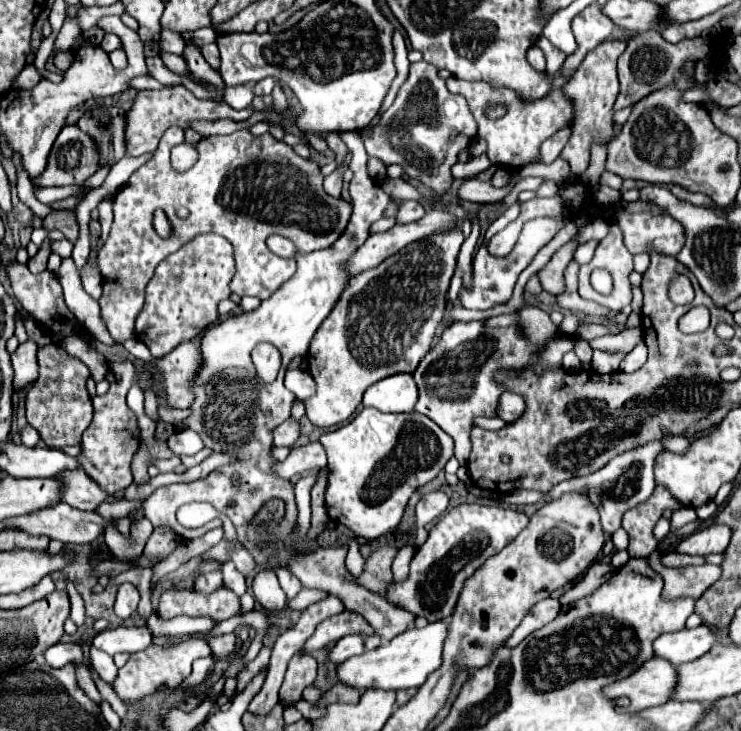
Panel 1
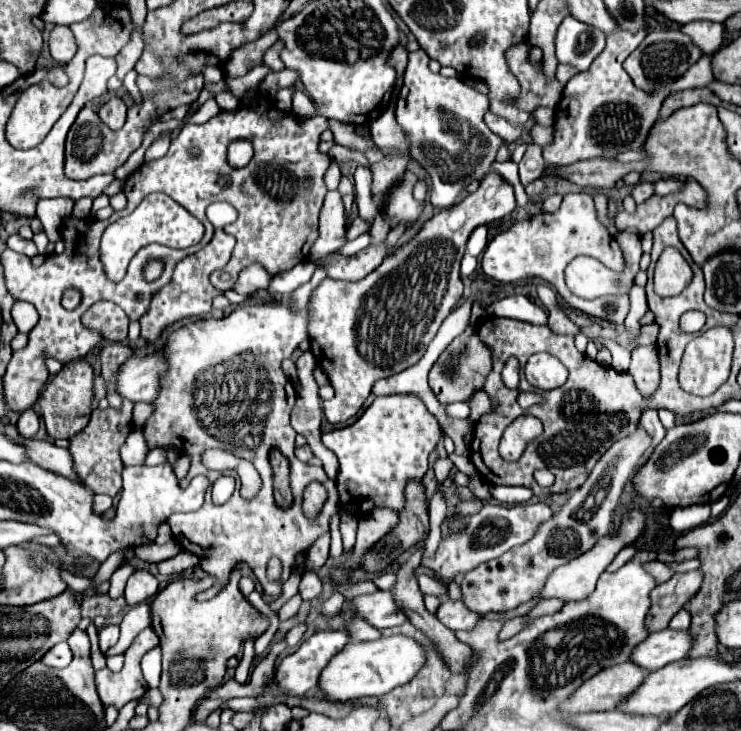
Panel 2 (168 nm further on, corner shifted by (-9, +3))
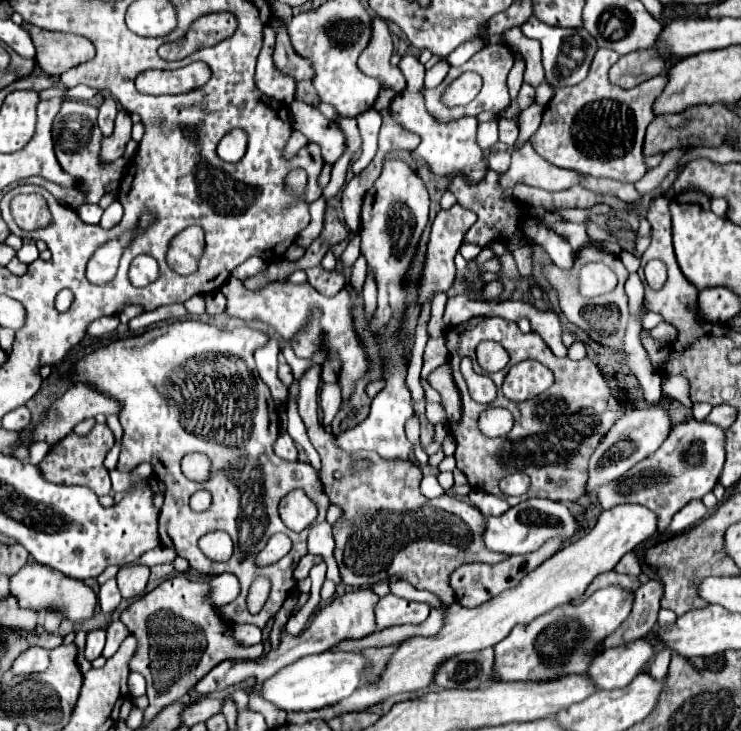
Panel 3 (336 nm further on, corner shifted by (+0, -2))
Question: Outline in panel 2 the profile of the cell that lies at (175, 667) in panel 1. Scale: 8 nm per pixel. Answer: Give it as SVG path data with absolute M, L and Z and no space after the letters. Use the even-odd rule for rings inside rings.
M147 627L134 638L132 646L126 650L124 668L120 672L110 672L110 670L96 672L96 686L104 708L106 706L122 708L130 700L136 700L146 694L148 686L140 670L140 660L148 650L159 644L160 639L152 627Z

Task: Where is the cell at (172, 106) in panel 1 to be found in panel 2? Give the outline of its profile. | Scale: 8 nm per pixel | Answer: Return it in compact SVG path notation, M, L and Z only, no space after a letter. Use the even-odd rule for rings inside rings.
M164 74L160 80L152 80L148 76L138 76L136 80L140 94L142 94L142 104L134 104L128 108L128 120L122 126L122 130L112 132L106 128L106 124L98 118L98 114L90 108L82 108L76 122L72 124L68 138L66 138L66 164L64 172L72 180L82 180L90 178L94 174L106 174L114 172L118 166L122 166L128 156L142 146L142 138L148 132L150 126L158 122L160 116L170 112L172 108L178 108L182 104L192 104L200 90L202 90L202 74L192 74L184 82L176 82L170 74Z

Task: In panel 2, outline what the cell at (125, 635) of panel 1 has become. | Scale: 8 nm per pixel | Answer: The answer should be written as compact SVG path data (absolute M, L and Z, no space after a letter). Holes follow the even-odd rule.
M104 626L104 628L100 628L98 636L100 636L100 650L106 652L108 648L112 648L118 642L120 628L118 626Z

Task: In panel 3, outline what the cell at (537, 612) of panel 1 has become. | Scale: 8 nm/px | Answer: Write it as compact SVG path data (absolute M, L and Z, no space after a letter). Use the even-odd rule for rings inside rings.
M387 595L377 603L377 629L405 623L423 623L429 617L431 607L427 603L407 601L397 595Z

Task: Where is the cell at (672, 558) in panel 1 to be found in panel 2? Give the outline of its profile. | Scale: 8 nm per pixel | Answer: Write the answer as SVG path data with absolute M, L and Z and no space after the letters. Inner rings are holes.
M652 562L652 564L648 566L648 570L650 570L652 576L654 576L656 580L660 580L660 582L664 582L664 578L670 578L670 574L674 574L674 570L672 570L668 564L664 564L664 562Z

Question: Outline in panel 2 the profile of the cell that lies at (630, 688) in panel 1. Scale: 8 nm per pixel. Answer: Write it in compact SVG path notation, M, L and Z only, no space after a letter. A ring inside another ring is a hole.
M624 662L612 668L606 668L586 680L568 702L562 704L564 712L598 712L598 710L616 710L638 686L646 680L646 672L634 662Z

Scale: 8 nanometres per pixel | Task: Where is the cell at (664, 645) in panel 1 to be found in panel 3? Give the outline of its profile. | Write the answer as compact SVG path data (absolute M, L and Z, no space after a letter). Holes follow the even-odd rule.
M637 639L603 653L589 663L587 675L597 683L599 689L617 689L629 685L635 675L641 673L641 667L653 659L653 641Z

